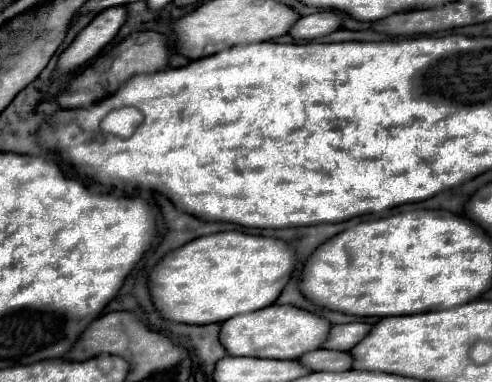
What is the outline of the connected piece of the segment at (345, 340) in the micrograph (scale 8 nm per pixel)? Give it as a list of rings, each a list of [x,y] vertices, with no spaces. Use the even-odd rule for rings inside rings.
[[[348,323],[348,325],[332,325],[332,331],[328,333],[328,343],[324,343],[324,349],[336,349],[336,351],[350,351],[356,343],[368,335],[370,325],[366,323]]]

